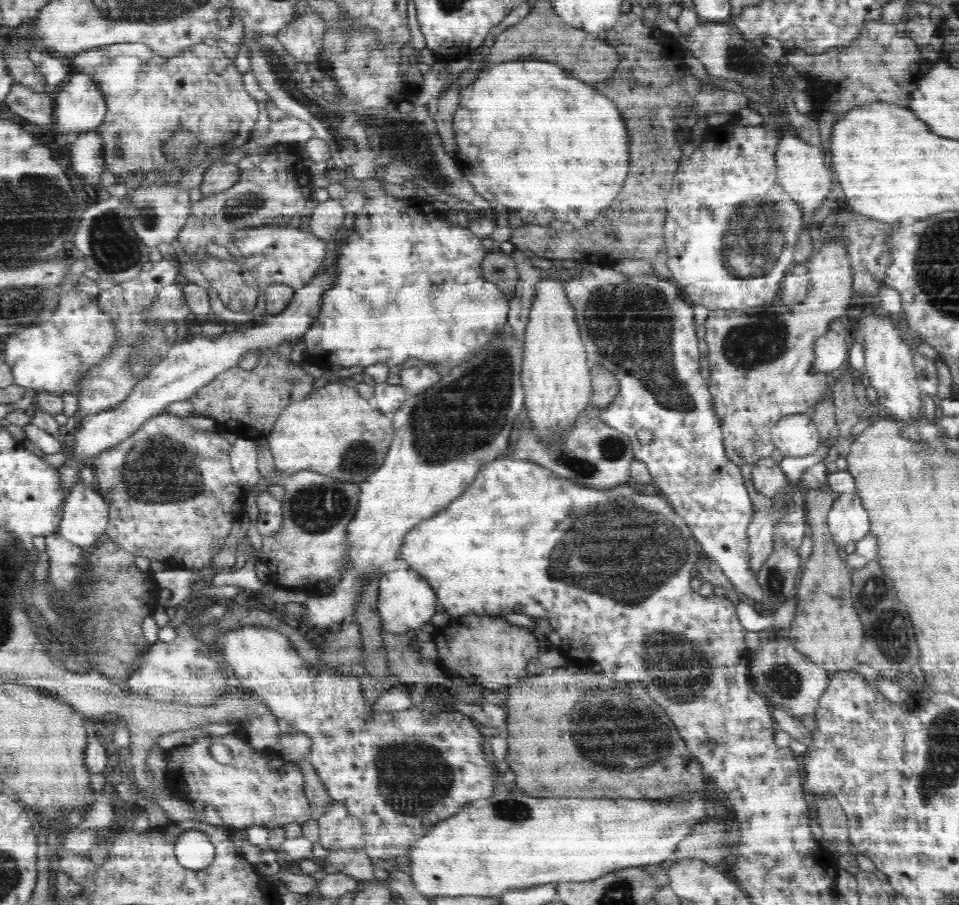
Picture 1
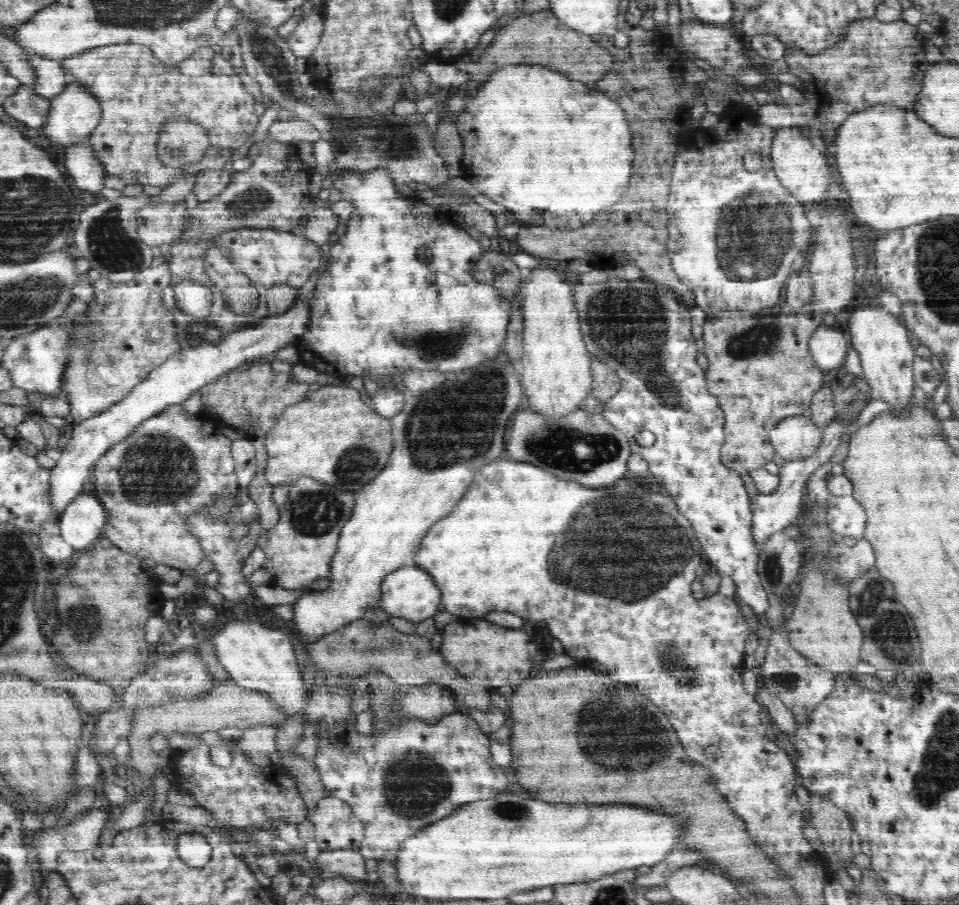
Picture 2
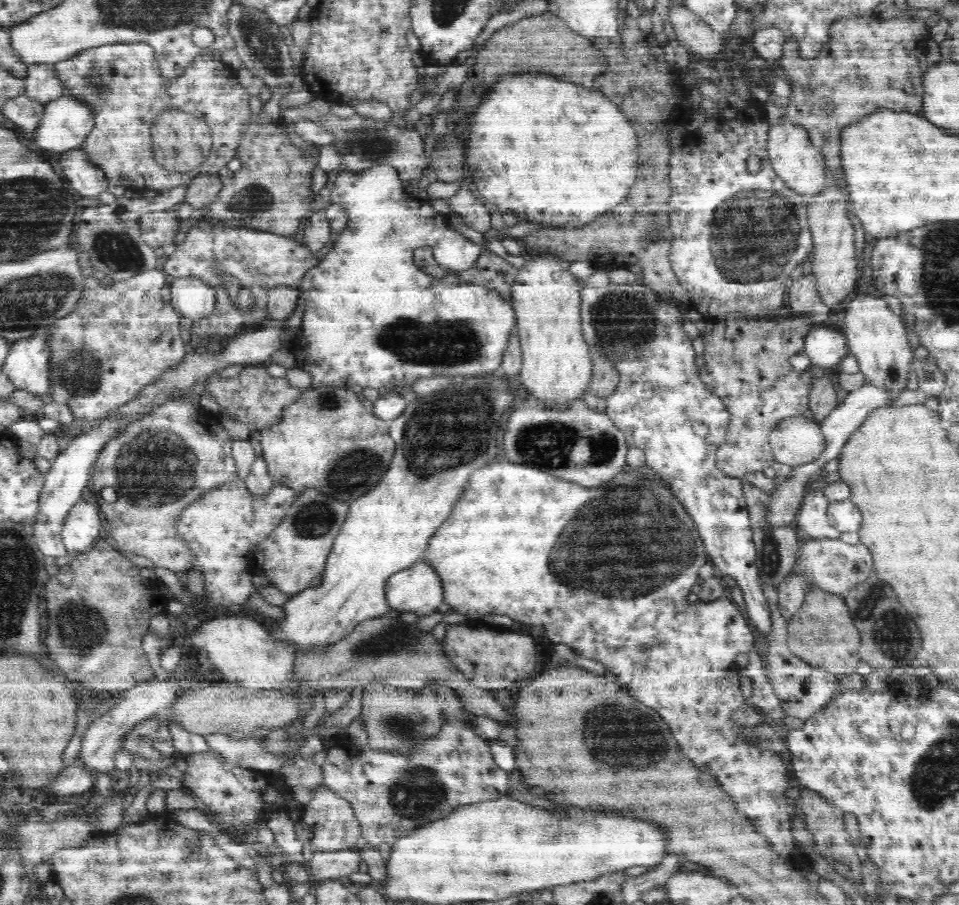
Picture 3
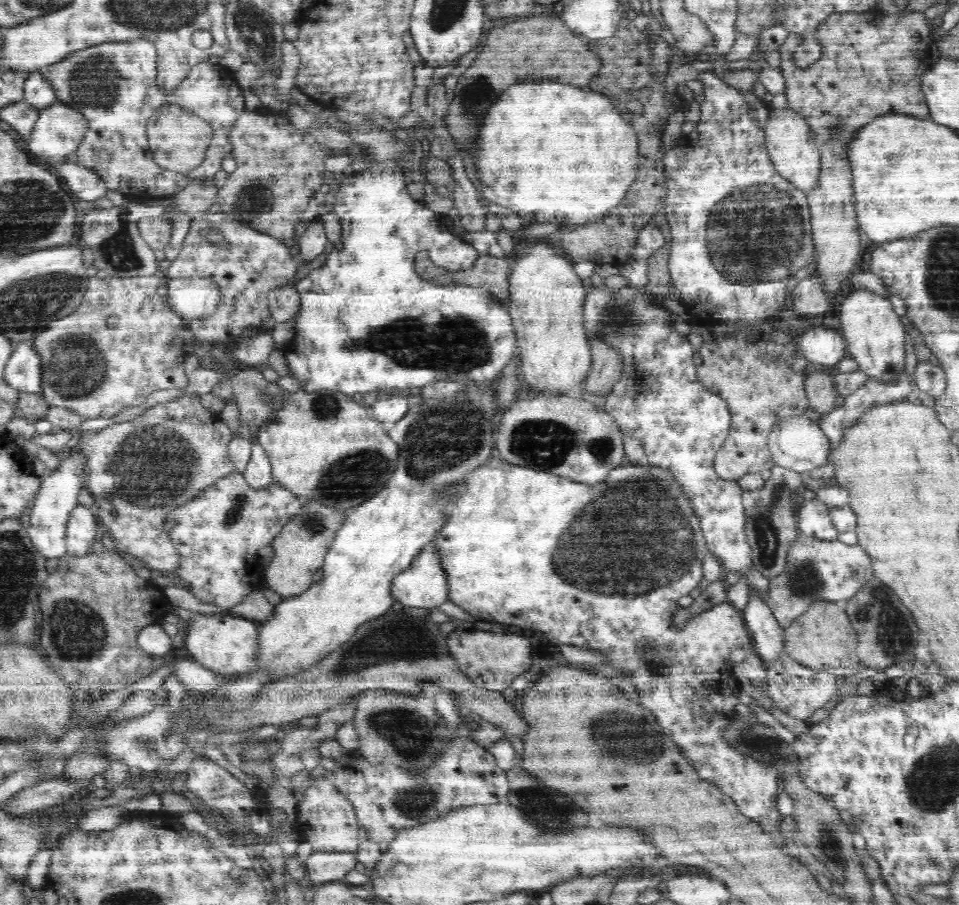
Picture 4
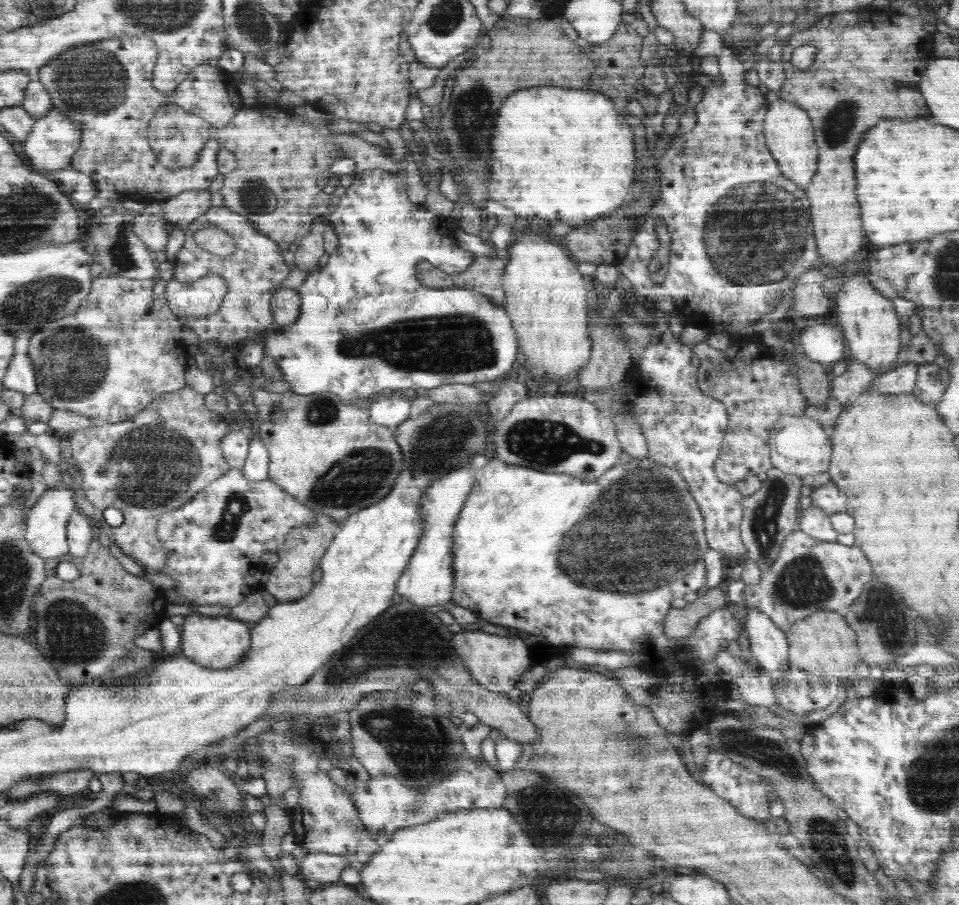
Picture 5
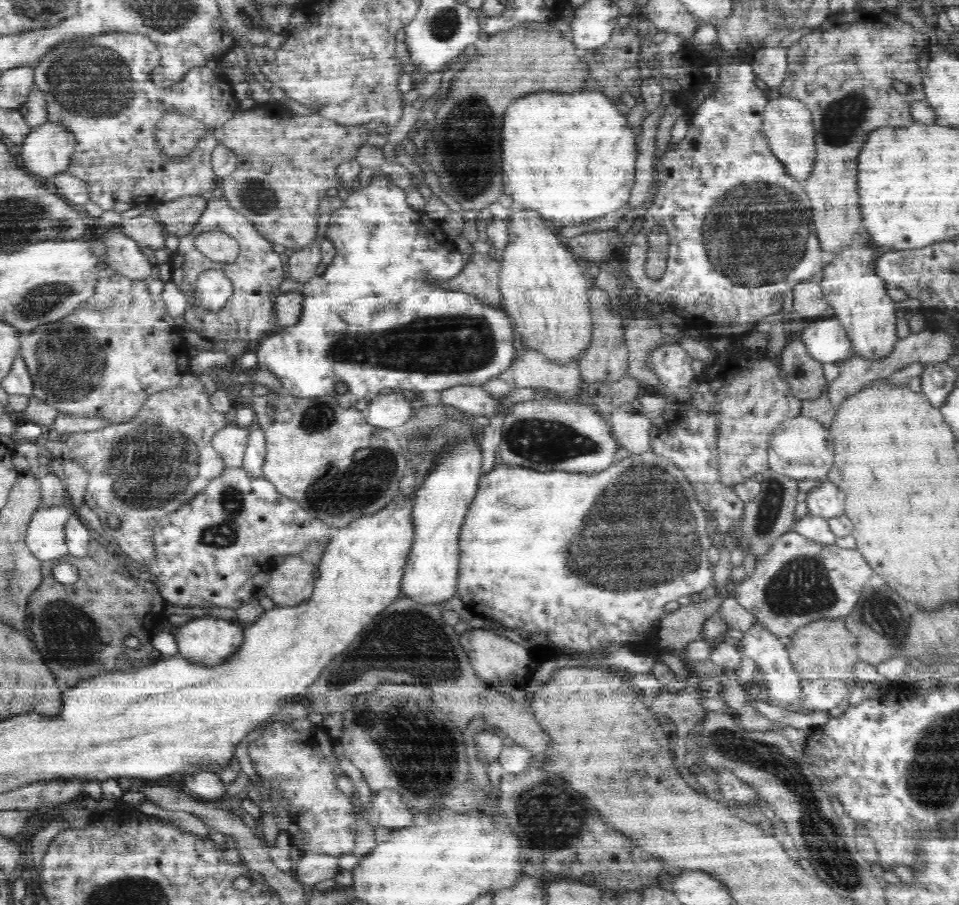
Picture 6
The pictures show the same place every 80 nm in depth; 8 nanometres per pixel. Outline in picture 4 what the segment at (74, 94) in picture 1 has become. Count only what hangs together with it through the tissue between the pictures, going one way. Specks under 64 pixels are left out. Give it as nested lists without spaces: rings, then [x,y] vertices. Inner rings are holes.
[[[56,101],[48,108],[39,112],[38,120],[27,139],[28,152],[42,158],[38,164],[50,167],[50,164],[62,164],[64,160],[69,160],[72,153],[79,147],[88,130],[88,121],[80,114],[80,111],[68,104]]]

